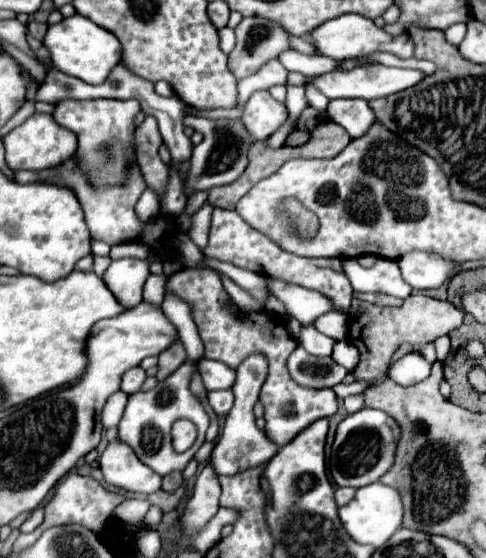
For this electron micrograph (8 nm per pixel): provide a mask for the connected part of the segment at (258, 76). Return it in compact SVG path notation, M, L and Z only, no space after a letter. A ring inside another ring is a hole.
M278 60L266 62L256 74L238 80L238 102L236 106L244 106L252 92L256 90L270 90L272 86L286 86L288 72Z

